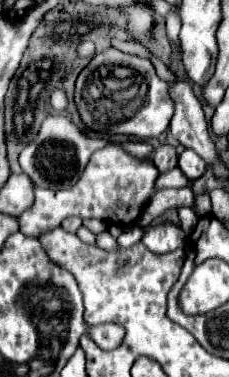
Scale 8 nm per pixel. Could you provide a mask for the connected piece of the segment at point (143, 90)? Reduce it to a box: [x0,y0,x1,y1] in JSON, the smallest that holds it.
[73,48,173,140]

